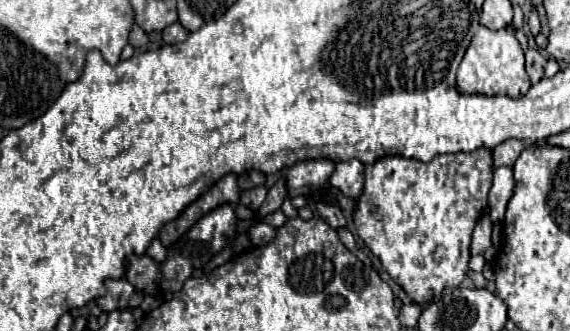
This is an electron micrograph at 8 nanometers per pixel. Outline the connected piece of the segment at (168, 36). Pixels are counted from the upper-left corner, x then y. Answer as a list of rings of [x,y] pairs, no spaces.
[[[173,23],[163,29],[163,41],[165,43],[181,43],[187,39],[187,31],[181,27],[181,23]]]

